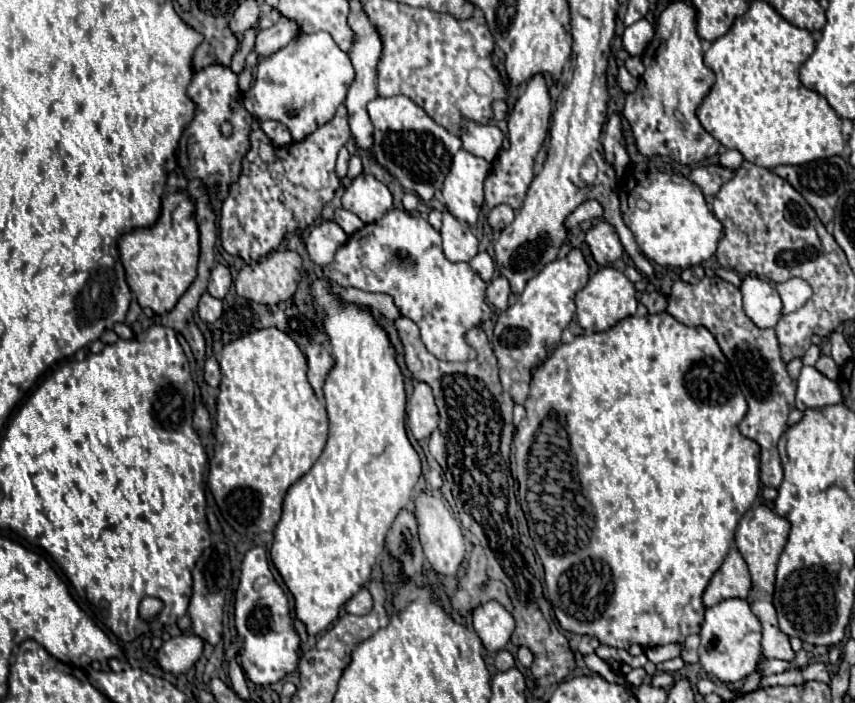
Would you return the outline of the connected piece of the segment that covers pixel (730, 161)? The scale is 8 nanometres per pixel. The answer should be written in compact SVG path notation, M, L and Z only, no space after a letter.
M727 150L719 156L719 164L725 168L731 168L731 170L737 170L743 164L743 156L737 150Z

